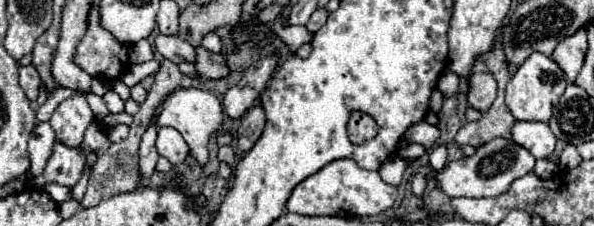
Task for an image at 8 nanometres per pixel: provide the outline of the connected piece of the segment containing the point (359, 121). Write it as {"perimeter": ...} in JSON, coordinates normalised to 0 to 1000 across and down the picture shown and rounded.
{"perimeter":[[[598,487],[598,504],[591,504],[591,522],[588,522],[588,611],[594,628],[601,628],[601,637],[618,628],[635,593],[635,575],[638,575],[638,558],[621,504],[611,504],[611,496],[601,496],[601,487]]]}

